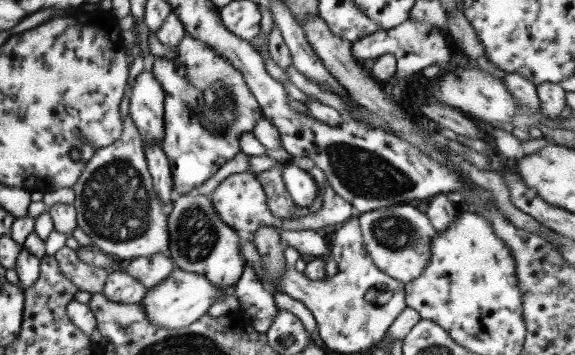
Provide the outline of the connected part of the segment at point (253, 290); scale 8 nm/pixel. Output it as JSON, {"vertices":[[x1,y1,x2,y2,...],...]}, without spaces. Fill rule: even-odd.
{"vertices":[[251,265,244,266,241,278,237,281,234,294,247,318,251,320,253,329,265,333,277,317,272,293,265,289]]}

